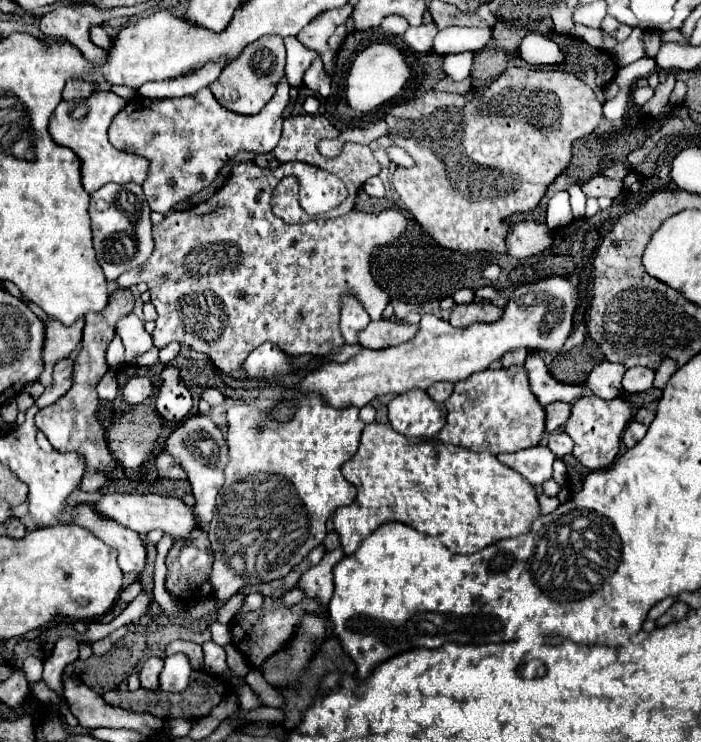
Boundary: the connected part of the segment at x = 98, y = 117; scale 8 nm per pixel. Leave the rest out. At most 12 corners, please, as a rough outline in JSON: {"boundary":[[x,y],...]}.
{"boundary":[[113,92],[61,100],[49,134],[81,160],[81,184],[143,184],[149,162],[111,146],[127,102]]}

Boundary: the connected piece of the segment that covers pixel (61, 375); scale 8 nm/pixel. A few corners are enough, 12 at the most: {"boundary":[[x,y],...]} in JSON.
{"boundary":[[71,358],[59,360],[53,382],[35,400],[39,408],[57,402],[67,394],[73,382]]}

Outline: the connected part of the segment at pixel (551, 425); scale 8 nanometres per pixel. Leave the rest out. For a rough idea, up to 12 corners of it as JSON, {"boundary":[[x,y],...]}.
{"boundary":[[571,404],[545,406],[547,432],[555,432],[569,420]]}

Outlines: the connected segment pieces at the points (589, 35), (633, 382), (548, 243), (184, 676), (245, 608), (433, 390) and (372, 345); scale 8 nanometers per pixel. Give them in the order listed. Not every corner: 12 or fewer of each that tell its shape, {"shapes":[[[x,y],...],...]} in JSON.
{"shapes":[[[575,24],[571,36],[585,40],[589,46],[603,50],[601,30]],[[629,368],[623,376],[625,392],[647,392],[655,372]],[[525,220],[511,228],[507,254],[529,258],[553,246],[543,222]],[[183,654],[167,656],[161,690],[183,692],[191,664]],[[248,594],[239,614],[256,610],[263,604],[263,595]],[[437,382],[427,388],[435,402],[445,402],[453,392],[453,384]],[[391,320],[371,322],[359,336],[369,350],[397,346],[401,326]]]}

